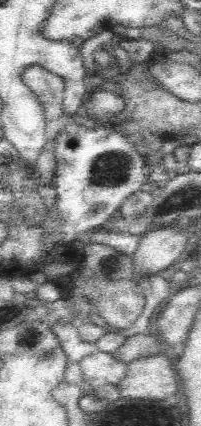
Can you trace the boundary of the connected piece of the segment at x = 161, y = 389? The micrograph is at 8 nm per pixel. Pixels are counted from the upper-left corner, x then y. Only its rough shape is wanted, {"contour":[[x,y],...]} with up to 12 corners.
{"contour":[[139,357],[119,381],[129,399],[165,399],[177,391],[167,357]]}

